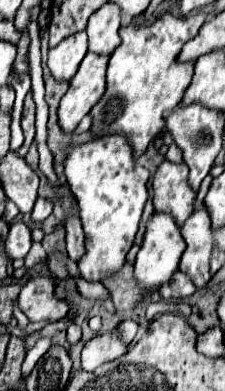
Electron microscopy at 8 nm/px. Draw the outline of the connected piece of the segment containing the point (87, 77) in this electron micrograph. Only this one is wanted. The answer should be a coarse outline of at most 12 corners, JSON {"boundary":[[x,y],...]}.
{"boundary":[[88,53],[58,105],[72,133],[106,89],[108,57]]}

